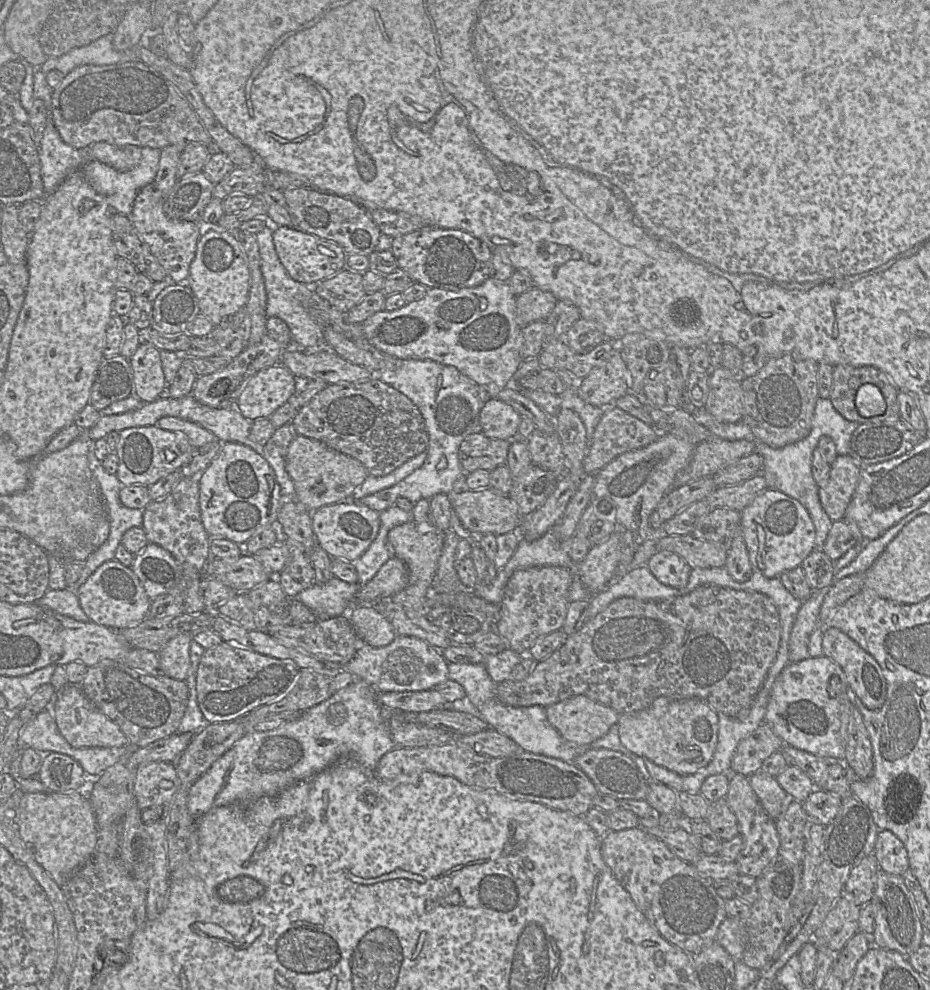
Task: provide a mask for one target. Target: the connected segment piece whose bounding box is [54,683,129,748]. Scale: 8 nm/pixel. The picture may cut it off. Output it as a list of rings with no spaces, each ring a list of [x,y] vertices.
[[[67,684],[54,706],[57,728],[66,741],[74,748],[88,747],[121,747],[129,744],[129,740],[103,712],[101,712],[78,686]]]

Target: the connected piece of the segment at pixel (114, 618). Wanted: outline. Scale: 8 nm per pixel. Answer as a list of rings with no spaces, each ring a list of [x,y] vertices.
[[[116,559],[99,566],[77,589],[76,594],[81,608],[90,621],[114,630],[135,626],[149,615],[151,599],[139,578],[130,567],[124,566]]]

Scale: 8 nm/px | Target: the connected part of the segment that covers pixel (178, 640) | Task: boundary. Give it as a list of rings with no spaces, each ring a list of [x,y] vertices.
[[[180,634],[169,640],[159,651],[158,658],[163,673],[176,680],[186,680],[190,660],[190,644],[193,638],[188,634]]]

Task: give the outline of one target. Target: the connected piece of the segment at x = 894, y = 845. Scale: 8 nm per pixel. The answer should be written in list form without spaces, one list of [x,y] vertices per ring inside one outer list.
[[[889,830],[878,832],[873,851],[881,870],[902,876],[909,871],[909,859],[902,841]]]

